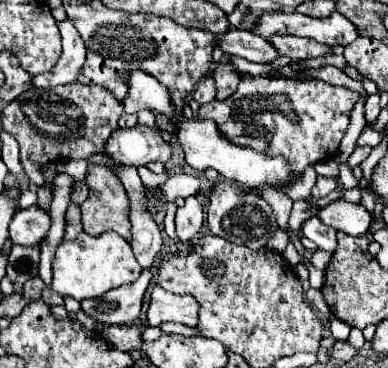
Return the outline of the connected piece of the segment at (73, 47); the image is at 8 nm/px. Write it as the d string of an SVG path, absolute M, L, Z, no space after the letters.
M67 21L58 22L59 31L62 37L62 54L61 59L57 61L57 65L53 67L53 71L47 71L45 75L37 75L33 77L33 87L57 87L57 85L65 85L65 83L73 83L83 65L85 65L85 45L81 35L77 33L77 29L73 27L73 23Z

